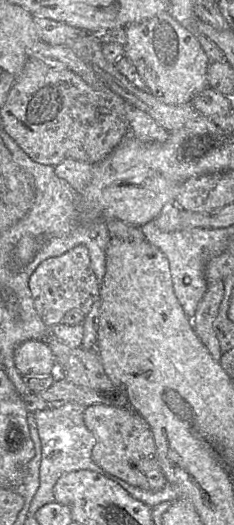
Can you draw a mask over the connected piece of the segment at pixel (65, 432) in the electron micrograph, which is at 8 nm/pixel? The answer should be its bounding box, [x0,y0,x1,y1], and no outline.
[28,403,178,508]

